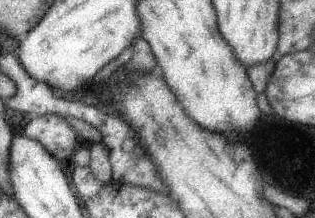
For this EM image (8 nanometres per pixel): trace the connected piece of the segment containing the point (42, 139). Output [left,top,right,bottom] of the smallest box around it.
[22,114,79,160]

